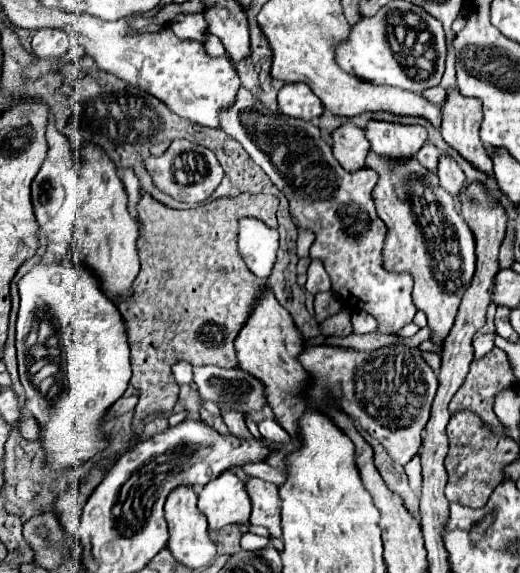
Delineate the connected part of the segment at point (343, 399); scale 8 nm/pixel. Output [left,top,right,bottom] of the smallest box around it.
[300,342,438,466]

